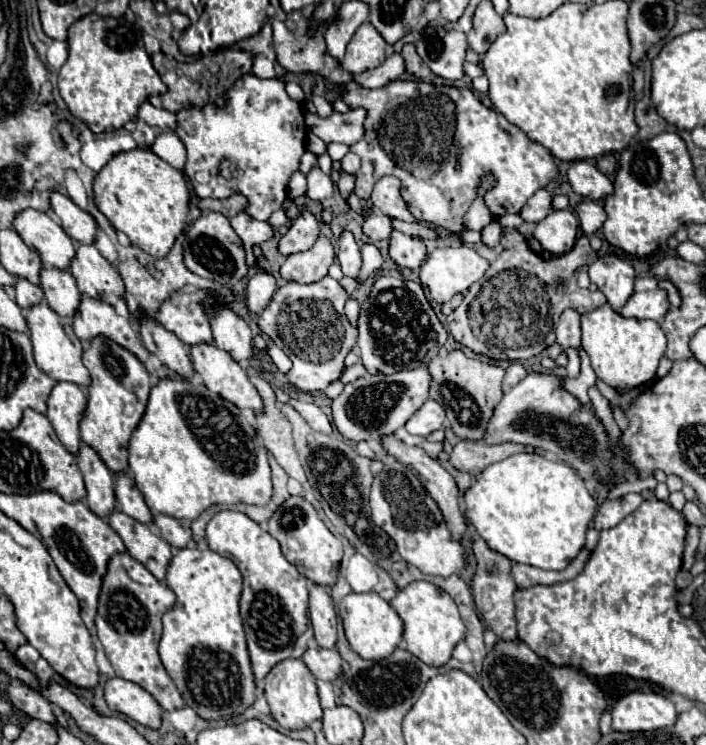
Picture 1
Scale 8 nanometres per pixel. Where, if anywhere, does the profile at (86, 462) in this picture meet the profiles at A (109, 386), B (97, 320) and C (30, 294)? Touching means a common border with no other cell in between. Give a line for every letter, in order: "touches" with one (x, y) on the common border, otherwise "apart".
A: touches (99, 455)
B: apart
C: apart

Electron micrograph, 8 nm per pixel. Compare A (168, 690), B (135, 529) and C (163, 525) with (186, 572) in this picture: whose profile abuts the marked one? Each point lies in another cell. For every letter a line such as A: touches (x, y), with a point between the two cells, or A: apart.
A: touches (158, 645)
B: touches (167, 566)
C: touches (183, 546)

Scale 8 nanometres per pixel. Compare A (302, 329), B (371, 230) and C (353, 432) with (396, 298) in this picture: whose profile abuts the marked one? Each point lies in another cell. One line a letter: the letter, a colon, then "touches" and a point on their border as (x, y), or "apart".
A: touches (355, 338)
B: apart
C: touches (393, 372)

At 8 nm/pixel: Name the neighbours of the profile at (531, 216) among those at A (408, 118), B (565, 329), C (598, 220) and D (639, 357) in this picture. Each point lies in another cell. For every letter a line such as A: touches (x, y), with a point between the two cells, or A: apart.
A: touches (530, 197)
B: apart
C: apart
D: apart

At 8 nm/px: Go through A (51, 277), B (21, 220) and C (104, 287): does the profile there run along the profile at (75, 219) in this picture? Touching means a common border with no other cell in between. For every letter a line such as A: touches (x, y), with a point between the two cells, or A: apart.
A: apart
B: touches (62, 228)
C: touches (84, 243)

